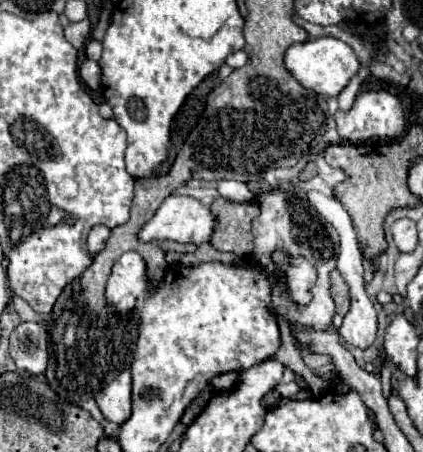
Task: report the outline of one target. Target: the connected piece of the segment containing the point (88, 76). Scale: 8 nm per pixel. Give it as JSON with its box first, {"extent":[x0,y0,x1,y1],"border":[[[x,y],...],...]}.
{"extent":[79,59,101,91],"border":[[[85,59],[79,66],[79,76],[83,83],[89,87],[90,90],[96,91],[101,87],[101,67],[97,61]]]}

